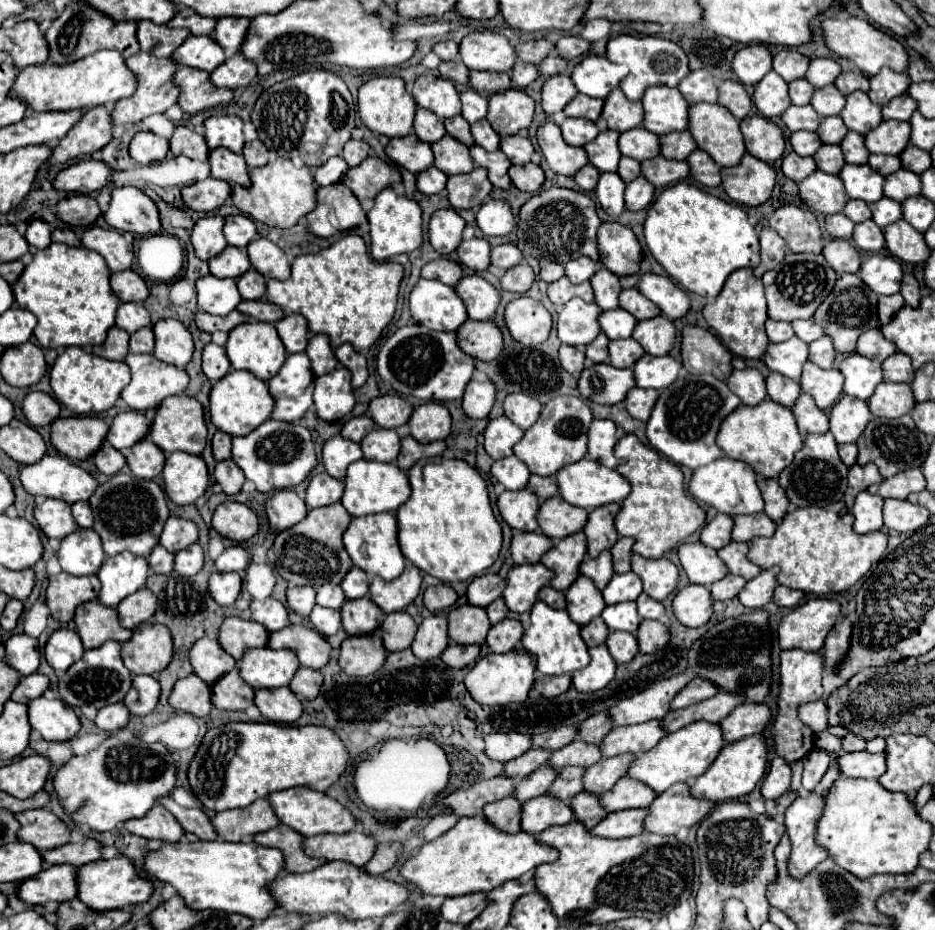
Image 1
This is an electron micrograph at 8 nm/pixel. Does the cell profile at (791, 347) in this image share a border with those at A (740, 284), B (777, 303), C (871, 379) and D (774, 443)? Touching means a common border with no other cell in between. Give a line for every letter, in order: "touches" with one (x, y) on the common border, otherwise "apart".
A: touches (764, 350)
B: apart
C: apart
D: apart

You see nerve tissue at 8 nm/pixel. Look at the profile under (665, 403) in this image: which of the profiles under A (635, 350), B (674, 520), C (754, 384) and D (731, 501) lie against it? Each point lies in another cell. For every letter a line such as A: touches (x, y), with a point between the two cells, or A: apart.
A: apart
B: touches (664, 456)
C: touches (733, 392)
D: touches (708, 463)

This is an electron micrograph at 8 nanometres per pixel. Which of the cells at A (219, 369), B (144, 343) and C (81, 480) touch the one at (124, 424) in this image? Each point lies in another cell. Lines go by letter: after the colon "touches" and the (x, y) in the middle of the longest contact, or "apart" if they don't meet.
A: apart
B: apart
C: apart

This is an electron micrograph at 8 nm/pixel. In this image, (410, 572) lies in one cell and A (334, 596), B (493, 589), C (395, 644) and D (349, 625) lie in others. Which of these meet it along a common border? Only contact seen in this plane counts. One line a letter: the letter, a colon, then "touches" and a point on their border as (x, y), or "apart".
A: apart
B: apart
C: touches (395, 611)
D: touches (376, 605)

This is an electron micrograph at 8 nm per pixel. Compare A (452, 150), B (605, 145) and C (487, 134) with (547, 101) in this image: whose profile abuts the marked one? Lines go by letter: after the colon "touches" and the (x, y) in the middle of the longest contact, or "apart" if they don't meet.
A: apart
B: apart
C: apart

